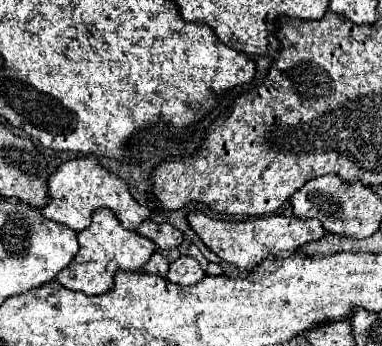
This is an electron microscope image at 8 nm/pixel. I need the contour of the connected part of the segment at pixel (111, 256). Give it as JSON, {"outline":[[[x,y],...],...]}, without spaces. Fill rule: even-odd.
{"outline":[[[100,208],[92,214],[92,224],[86,230],[78,232],[78,242],[80,242],[78,254],[74,256],[70,266],[66,266],[56,276],[56,280],[62,286],[66,286],[68,290],[84,292],[88,296],[98,296],[98,294],[110,292],[114,286],[114,276],[118,272],[142,270],[142,266],[150,260],[150,256],[156,250],[152,240],[126,230],[110,208]]]}

